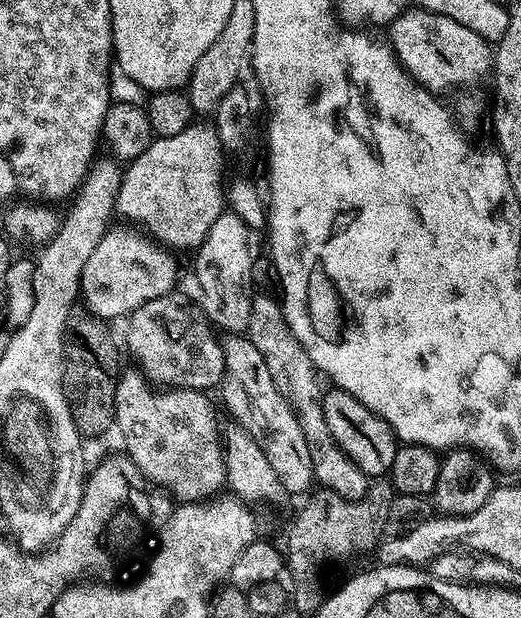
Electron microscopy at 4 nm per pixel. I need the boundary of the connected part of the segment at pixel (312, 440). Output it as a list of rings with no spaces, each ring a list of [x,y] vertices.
[[[255,294],[251,301],[251,317],[245,334],[260,349],[264,361],[268,365],[268,373],[272,373],[272,381],[276,389],[280,389],[283,397],[290,402],[296,421],[300,421],[300,430],[304,432],[304,441],[308,441],[308,449],[312,453],[312,469],[317,486],[335,491],[345,499],[362,499],[370,490],[372,483],[362,470],[336,445],[332,433],[328,433],[328,421],[324,421],[322,397],[324,387],[318,384],[319,372],[310,359],[310,354],[303,349],[300,341],[286,324],[282,315],[282,305],[277,298],[270,295]]]

